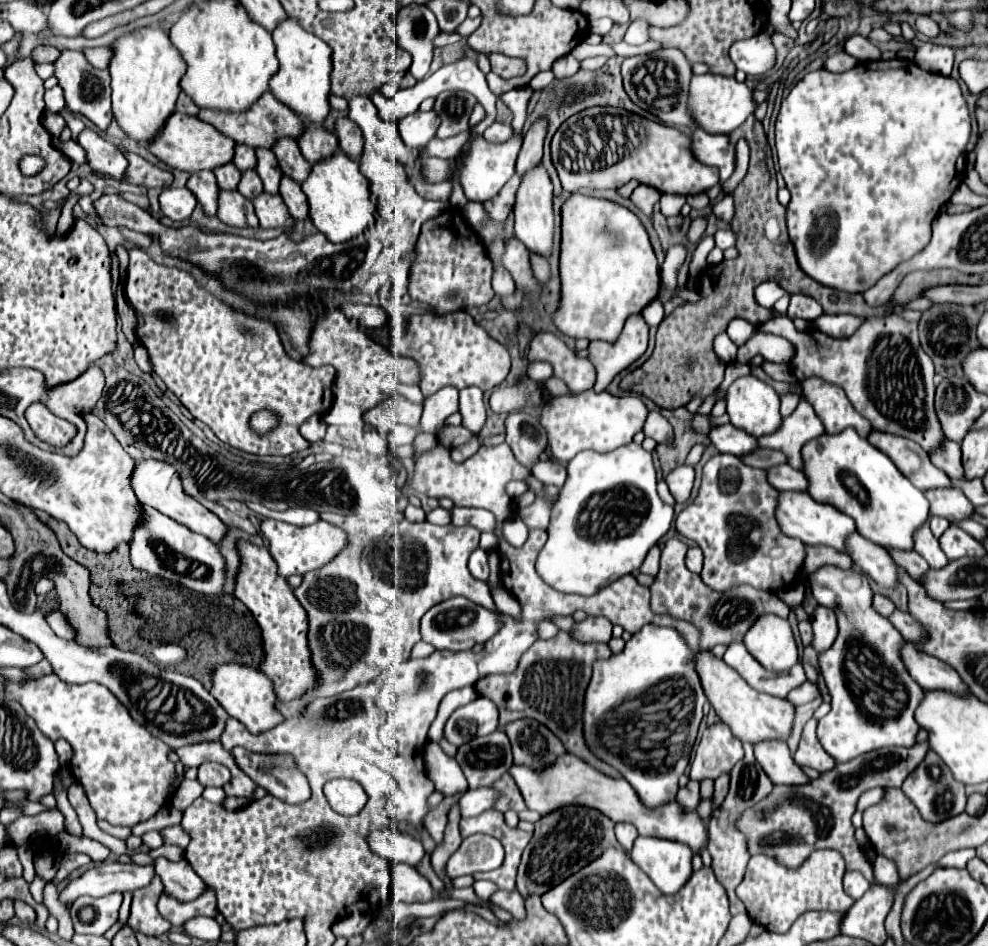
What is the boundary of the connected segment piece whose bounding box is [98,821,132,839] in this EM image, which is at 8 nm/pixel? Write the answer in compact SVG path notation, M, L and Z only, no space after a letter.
M98 821L98 827L100 827L102 831L106 831L106 833L110 833L110 835L118 837L118 839L128 839L128 837L132 835L130 827L114 827L114 825L110 825L110 823L102 823L102 821Z

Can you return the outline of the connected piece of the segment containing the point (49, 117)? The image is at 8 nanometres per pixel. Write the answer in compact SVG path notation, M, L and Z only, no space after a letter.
M46 111L42 123L44 123L44 127L48 129L48 133L50 133L52 137L60 137L60 133L62 133L64 127L66 127L66 121L64 121L64 117L62 117L60 113L48 113L48 111Z

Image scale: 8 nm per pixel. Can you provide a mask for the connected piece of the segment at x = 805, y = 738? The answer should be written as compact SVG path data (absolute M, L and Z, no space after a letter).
M810 719L806 723L800 745L792 757L800 767L810 767L820 773L826 773L834 767L834 759L830 759L830 755L826 755L826 751L822 749L816 737L816 727L818 727L818 719Z

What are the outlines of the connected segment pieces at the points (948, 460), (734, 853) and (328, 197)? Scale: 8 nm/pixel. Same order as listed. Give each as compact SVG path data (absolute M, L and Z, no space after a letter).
M946 441L946 447L942 447L942 451L934 451L934 455L930 455L932 463L942 469L950 479L958 479L958 481L966 481L964 477L964 467L962 467L962 455L960 455L960 445L954 441Z
M744 743L744 757L734 765L732 769L732 779L730 779L730 791L726 795L726 799L722 801L722 805L718 807L718 813L714 811L714 819L710 819L708 829L710 829L710 843L708 843L708 853L712 855L712 869L718 877L718 881L724 885L728 897L730 897L730 911L732 915L736 915L738 911L744 911L744 903L736 897L734 889L738 887L738 883L744 879L744 871L750 859L748 853L748 839L746 835L738 829L738 819L742 817L742 813L750 807L754 807L756 803L760 803L762 799L766 799L772 793L772 783L768 779L768 775L762 771L760 763L754 757L754 747L750 743Z
M342 151L328 161L316 163L306 183L302 183L302 191L308 197L312 223L332 243L346 243L352 237L362 235L376 221L378 205L370 191L370 181L358 171L358 163Z

